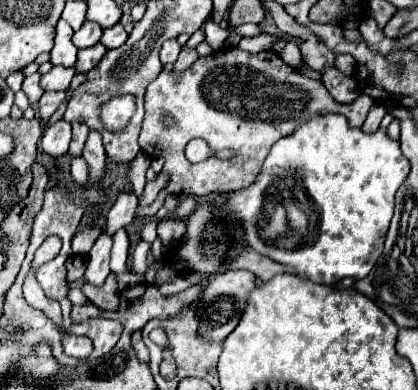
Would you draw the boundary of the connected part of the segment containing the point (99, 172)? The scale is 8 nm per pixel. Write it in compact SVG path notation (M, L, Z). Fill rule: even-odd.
M91 131L89 139L85 143L83 149L83 159L89 165L89 177L93 183L99 183L105 177L105 167L107 167L107 155L103 151L103 143L101 143L101 133Z

